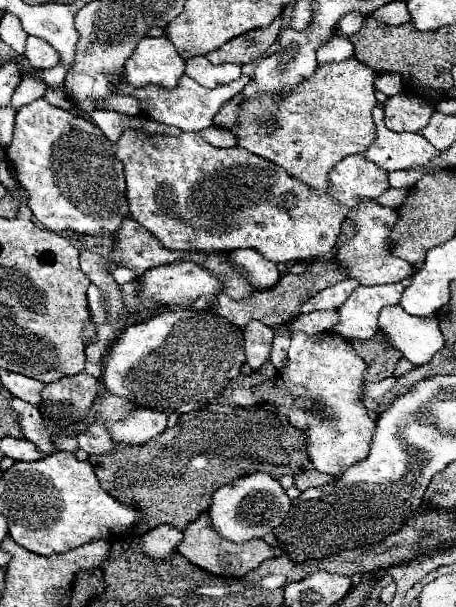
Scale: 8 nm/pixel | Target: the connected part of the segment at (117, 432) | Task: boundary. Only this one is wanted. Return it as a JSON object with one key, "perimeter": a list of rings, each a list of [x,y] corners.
{"perimeter":[[[140,407],[132,415],[128,415],[128,419],[120,423],[108,423],[108,429],[112,431],[112,437],[118,439],[118,443],[140,445],[160,435],[166,429],[166,421],[166,413]]]}

